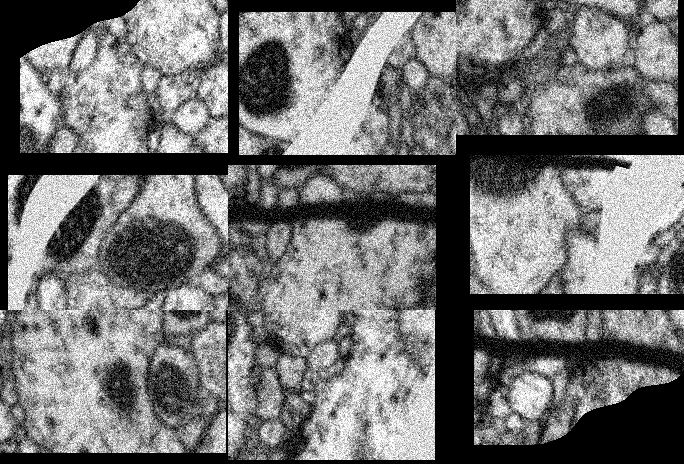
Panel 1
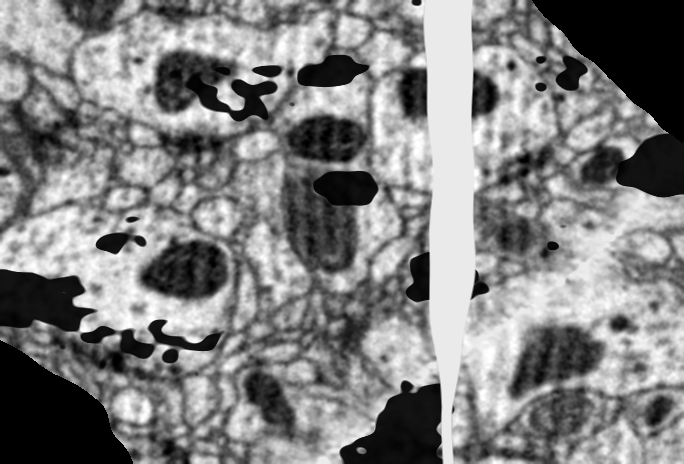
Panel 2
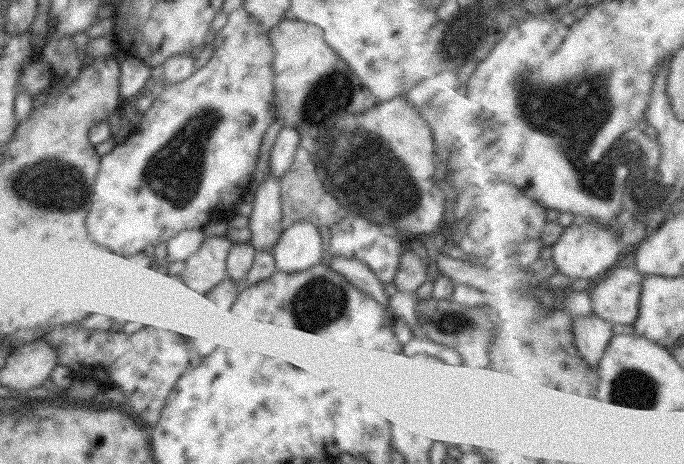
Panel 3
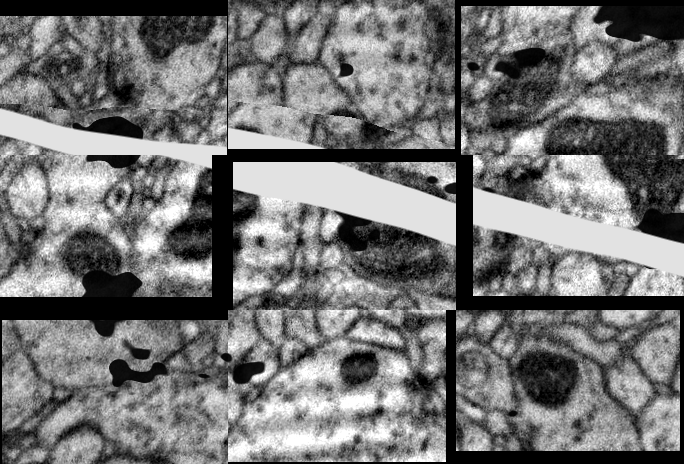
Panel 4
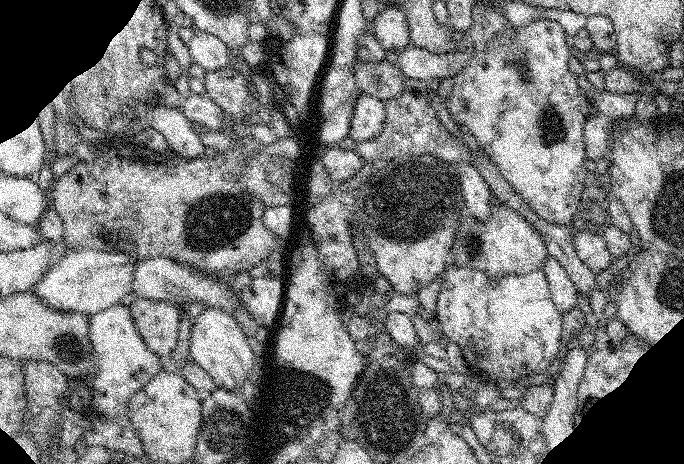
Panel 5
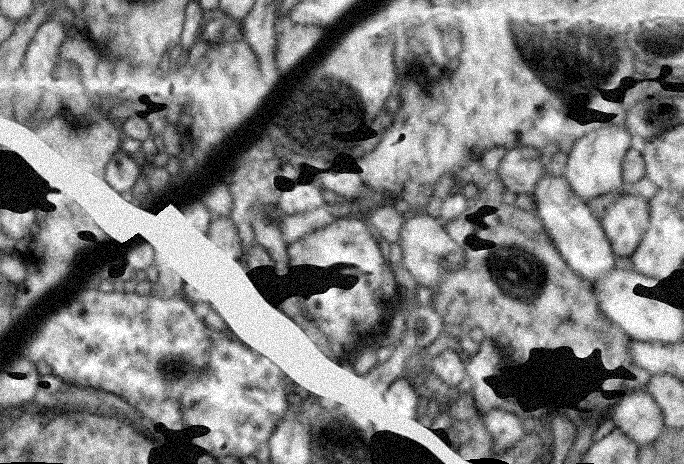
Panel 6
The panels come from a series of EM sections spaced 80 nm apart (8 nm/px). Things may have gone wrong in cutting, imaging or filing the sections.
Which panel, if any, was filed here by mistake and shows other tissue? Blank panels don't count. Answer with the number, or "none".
none

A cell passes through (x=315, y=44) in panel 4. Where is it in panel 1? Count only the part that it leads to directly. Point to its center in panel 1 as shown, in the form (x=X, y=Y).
(x=219, y=89)

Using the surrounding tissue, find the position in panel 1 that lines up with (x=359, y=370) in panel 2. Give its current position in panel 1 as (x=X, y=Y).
(x=514, y=66)

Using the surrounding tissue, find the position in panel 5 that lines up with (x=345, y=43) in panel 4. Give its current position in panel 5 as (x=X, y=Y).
(x=536, y=304)

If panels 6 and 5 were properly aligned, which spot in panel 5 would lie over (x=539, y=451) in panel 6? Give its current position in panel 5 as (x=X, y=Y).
(x=80, y=111)

